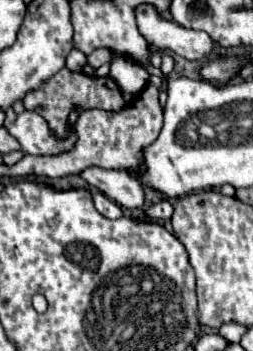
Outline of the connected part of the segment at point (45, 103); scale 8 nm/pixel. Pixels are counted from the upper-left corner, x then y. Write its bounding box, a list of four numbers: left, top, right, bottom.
[23,67,125,139]

